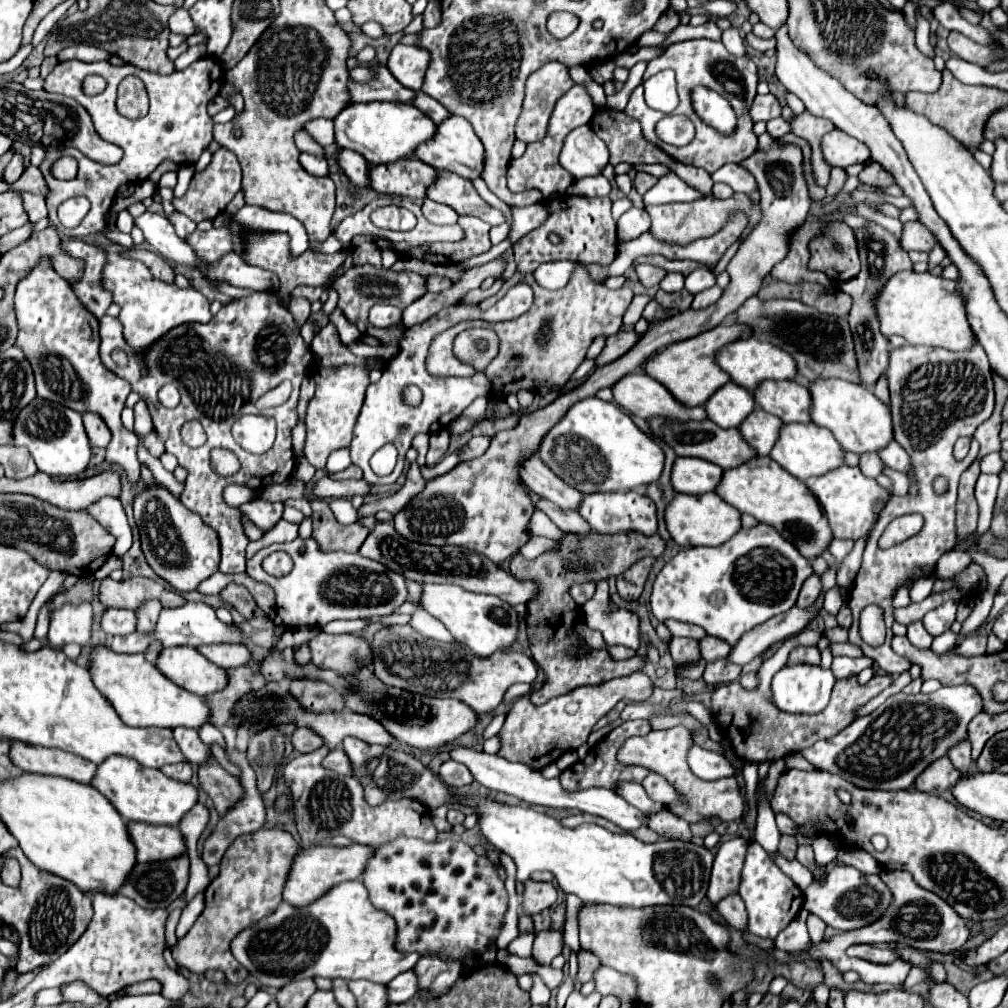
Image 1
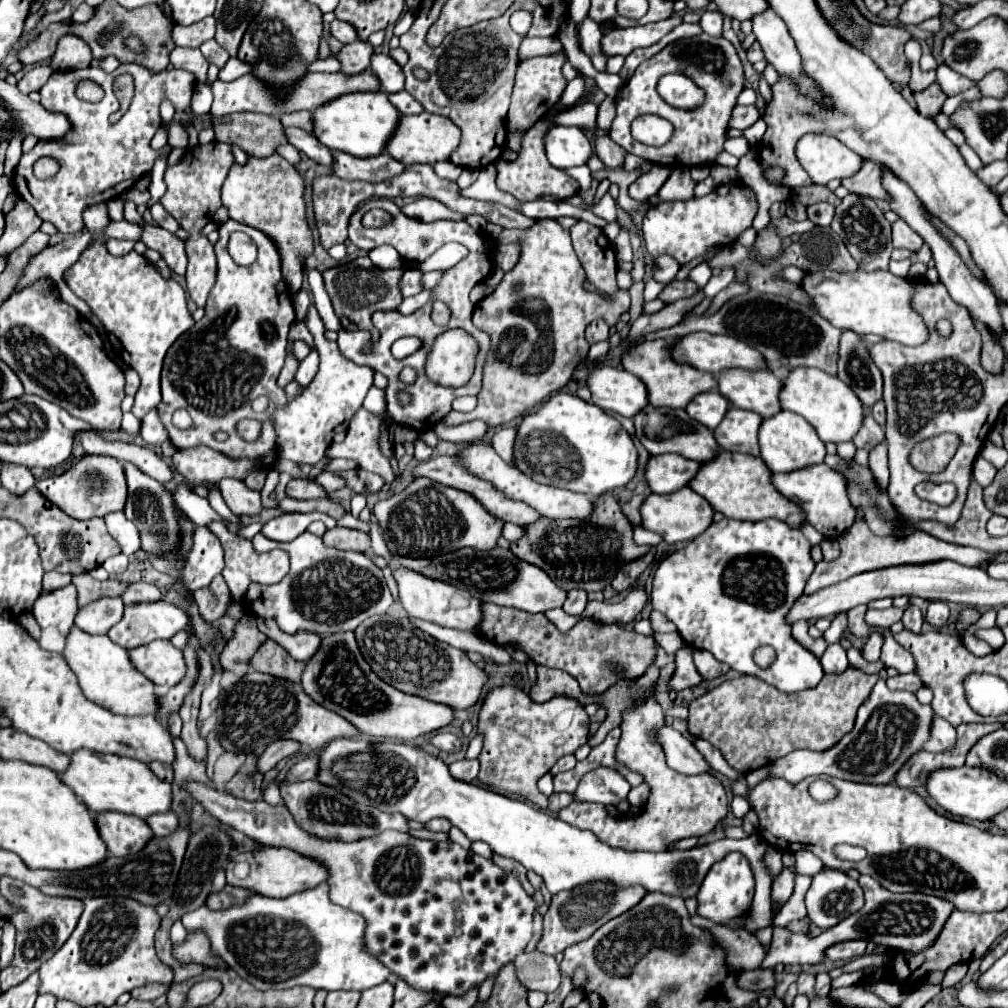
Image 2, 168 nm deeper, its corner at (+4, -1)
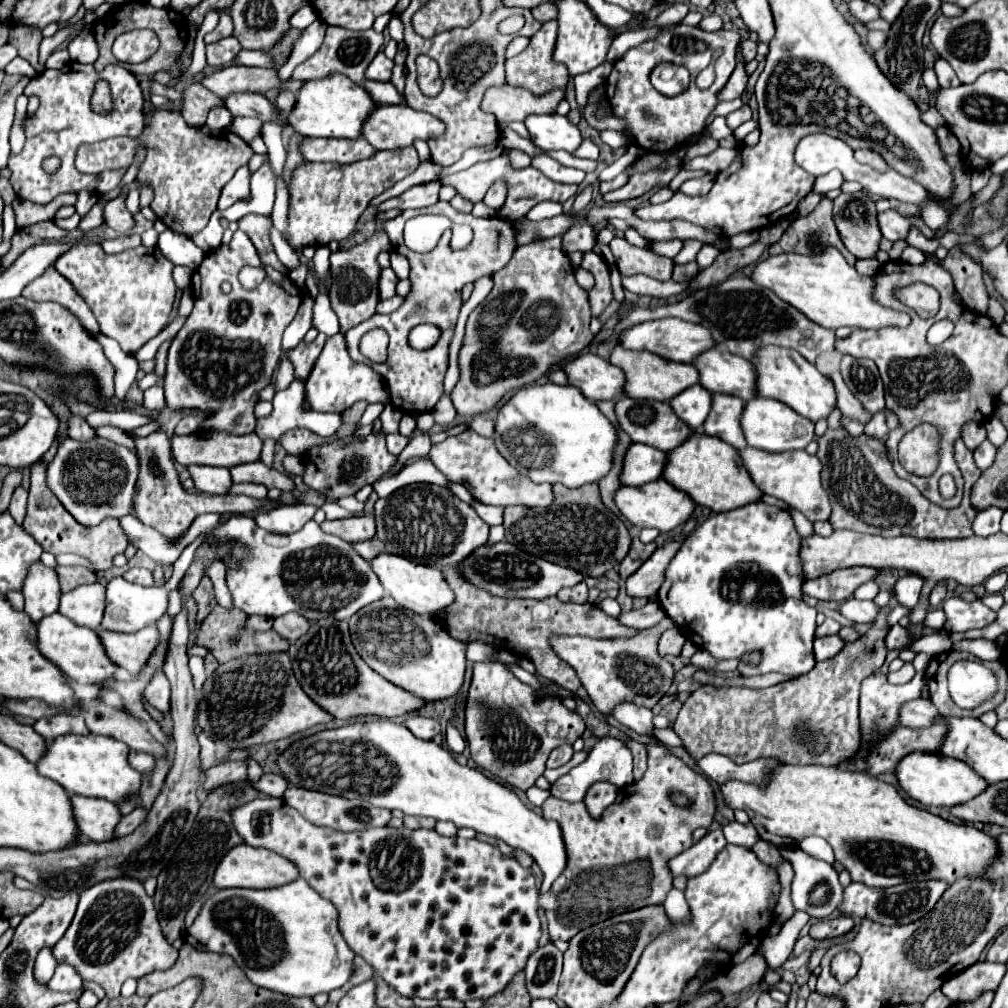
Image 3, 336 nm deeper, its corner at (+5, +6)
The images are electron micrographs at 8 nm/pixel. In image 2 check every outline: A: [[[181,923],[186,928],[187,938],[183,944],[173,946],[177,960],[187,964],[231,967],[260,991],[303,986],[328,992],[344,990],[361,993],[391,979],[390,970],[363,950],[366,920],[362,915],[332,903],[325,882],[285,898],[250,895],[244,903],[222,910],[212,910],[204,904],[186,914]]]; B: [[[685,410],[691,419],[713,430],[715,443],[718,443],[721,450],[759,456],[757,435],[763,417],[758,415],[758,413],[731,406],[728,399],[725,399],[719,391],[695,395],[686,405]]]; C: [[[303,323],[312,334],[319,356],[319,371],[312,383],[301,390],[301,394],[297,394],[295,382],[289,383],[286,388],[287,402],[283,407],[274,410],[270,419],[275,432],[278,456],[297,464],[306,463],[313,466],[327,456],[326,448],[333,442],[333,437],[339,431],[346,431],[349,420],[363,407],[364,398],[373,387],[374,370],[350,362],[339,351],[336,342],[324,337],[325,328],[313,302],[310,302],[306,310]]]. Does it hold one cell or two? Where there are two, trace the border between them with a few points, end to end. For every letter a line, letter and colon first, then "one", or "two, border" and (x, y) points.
A: two, border (187, 934), (190, 931), (200, 930), (206, 936), (210, 951), (218, 956), (227, 966)
B: two, border (730, 405), (721, 418), (714, 430)
C: one

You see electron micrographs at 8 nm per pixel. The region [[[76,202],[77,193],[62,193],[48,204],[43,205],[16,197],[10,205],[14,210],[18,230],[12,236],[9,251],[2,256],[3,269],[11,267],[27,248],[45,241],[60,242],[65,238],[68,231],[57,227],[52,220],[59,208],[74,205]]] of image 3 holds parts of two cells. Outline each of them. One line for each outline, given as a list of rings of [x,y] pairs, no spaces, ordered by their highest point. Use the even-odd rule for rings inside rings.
[[[62,193],[48,204],[35,204],[29,200],[16,197],[10,204],[14,210],[17,228],[32,226],[41,221],[52,221],[59,208],[74,205],[77,202],[77,193]]]
[[[41,221],[32,226],[18,229],[12,236],[9,251],[5,256],[2,256],[1,265],[3,269],[11,267],[18,256],[27,248],[45,241],[60,242],[67,234],[68,231],[57,227],[52,221]]]

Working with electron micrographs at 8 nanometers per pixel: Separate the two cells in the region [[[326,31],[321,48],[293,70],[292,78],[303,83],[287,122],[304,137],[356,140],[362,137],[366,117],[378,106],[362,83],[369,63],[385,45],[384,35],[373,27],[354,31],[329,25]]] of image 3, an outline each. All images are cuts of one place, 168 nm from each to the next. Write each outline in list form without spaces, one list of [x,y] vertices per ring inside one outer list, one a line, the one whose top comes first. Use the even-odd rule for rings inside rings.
[[[329,25],[326,31],[321,48],[308,60],[296,66],[292,78],[304,82],[325,79],[329,77],[330,73],[340,73],[356,84],[362,85],[365,81],[365,71],[367,71],[369,63],[379,51],[382,51],[385,45],[384,35],[373,30],[373,27],[354,31],[342,28],[342,26]]]
[[[330,73],[320,80],[307,80],[296,92],[296,103],[287,122],[298,135],[308,138],[356,140],[362,137],[362,124],[377,107],[363,85],[356,84],[340,73]]]

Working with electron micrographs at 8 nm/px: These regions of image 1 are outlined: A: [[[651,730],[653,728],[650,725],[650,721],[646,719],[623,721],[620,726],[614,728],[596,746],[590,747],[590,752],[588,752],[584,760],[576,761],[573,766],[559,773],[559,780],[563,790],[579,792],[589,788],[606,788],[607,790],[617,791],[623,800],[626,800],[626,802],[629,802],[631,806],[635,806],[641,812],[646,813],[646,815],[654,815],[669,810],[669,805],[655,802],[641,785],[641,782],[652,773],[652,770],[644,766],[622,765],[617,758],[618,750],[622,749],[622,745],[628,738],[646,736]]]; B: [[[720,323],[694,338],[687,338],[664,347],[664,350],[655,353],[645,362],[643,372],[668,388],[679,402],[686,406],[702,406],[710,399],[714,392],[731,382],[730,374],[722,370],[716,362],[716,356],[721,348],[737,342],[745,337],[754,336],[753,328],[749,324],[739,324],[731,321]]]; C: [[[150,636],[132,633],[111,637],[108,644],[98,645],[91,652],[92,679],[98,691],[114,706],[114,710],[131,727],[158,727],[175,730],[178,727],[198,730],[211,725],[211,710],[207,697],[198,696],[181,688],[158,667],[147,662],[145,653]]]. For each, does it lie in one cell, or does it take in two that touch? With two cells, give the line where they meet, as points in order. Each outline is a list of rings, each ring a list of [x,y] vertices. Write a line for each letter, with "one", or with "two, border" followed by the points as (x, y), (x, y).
A: two, border (640, 784), (623, 781), (616, 788), (617, 790)
B: one
C: two, border (108, 644), (112, 650), (119, 653), (144, 653)

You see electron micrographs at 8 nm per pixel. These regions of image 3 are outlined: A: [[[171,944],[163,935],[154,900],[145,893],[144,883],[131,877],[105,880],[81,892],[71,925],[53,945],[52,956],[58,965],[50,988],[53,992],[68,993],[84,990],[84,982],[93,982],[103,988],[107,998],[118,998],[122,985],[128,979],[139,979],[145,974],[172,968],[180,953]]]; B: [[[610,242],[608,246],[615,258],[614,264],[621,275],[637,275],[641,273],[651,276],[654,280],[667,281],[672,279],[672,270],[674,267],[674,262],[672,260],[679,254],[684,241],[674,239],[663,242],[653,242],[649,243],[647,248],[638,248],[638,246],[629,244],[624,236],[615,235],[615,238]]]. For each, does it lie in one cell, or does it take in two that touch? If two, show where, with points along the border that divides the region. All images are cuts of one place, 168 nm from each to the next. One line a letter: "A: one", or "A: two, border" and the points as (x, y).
A: two, border (58, 964), (62, 962), (69, 963), (84, 981)
B: two, border (647, 247), (659, 255), (671, 260)

